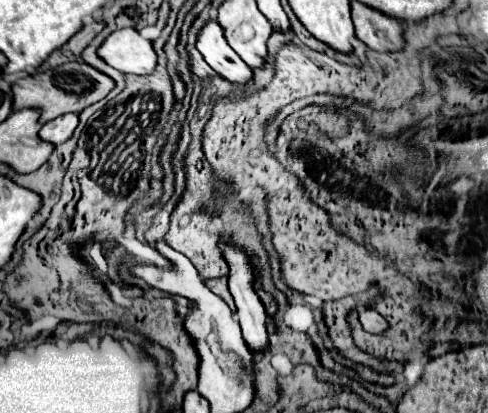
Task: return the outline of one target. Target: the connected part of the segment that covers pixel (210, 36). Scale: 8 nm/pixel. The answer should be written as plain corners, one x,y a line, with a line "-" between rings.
217,18
209,20
199,30
195,46
203,54
205,62
229,82
247,82
253,76
253,70
227,44
225,28
217,22

